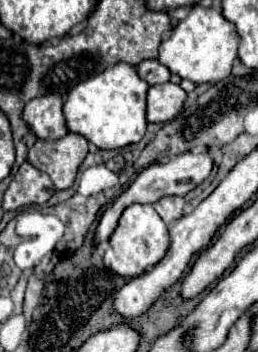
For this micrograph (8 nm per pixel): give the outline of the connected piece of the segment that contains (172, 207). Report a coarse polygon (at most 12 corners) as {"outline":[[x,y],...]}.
{"outline":[[165,196],[153,208],[167,224],[183,216],[185,198]]}

